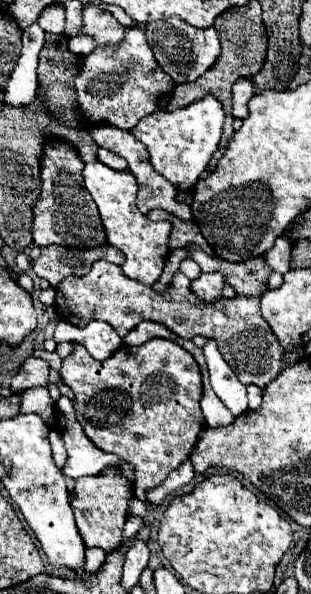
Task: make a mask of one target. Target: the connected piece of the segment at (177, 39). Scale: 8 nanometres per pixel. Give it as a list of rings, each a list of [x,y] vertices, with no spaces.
[[[179,17],[165,19],[165,65],[161,65],[161,69],[171,75],[175,85],[193,83],[193,79],[199,79],[199,75],[209,71],[209,67],[217,61],[219,53],[219,35],[213,27],[197,29]]]

